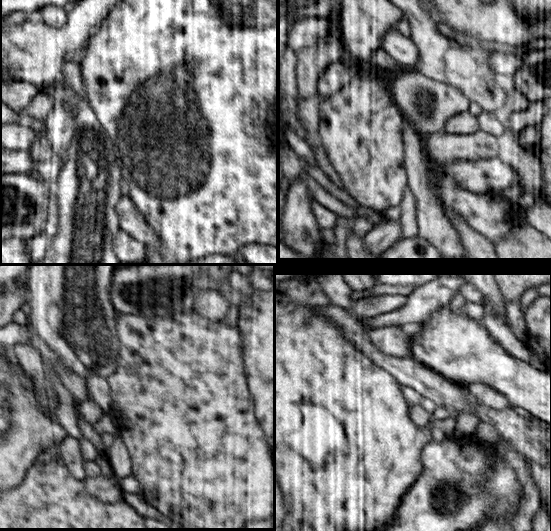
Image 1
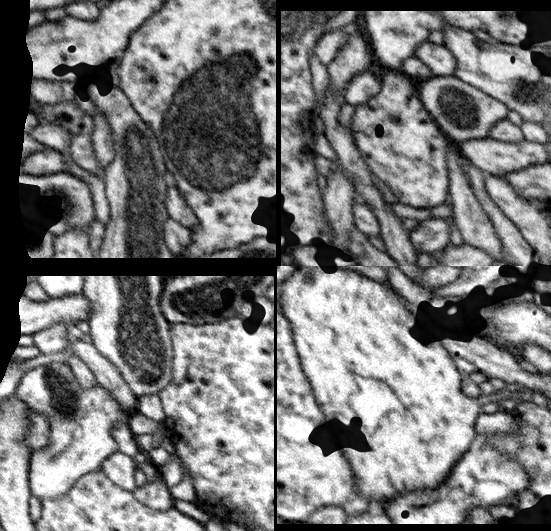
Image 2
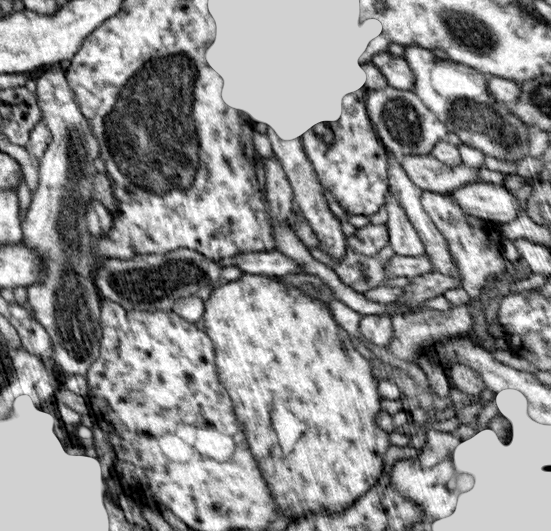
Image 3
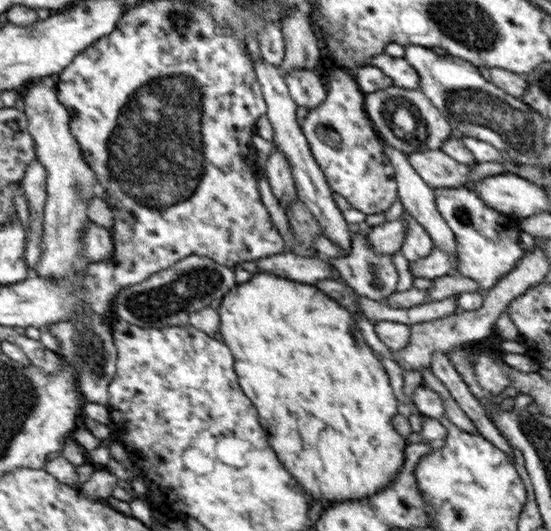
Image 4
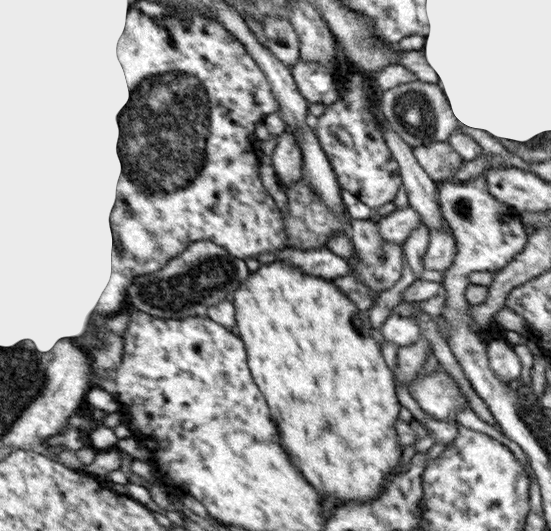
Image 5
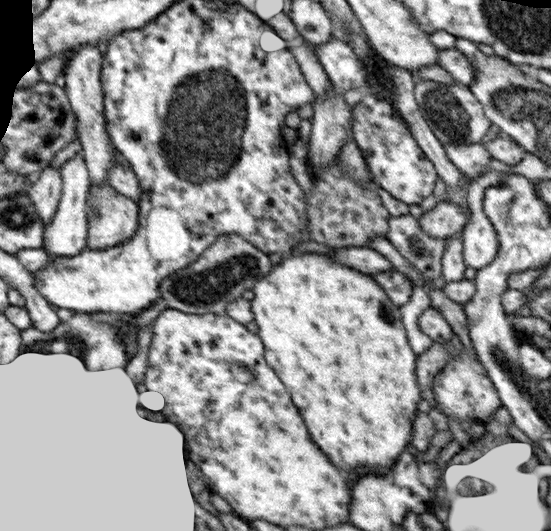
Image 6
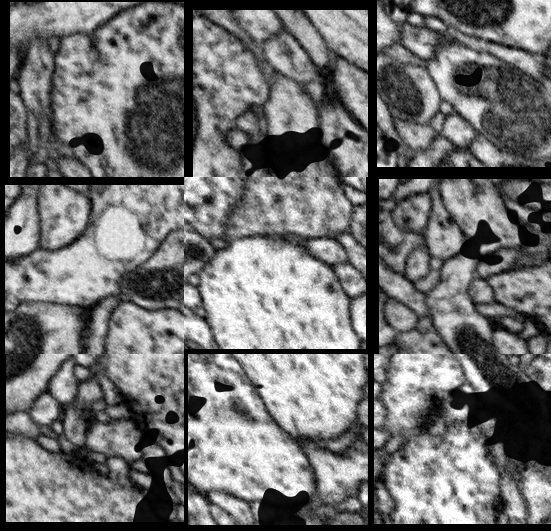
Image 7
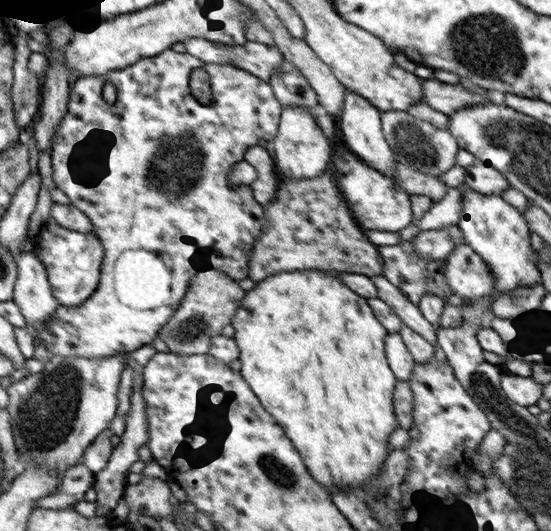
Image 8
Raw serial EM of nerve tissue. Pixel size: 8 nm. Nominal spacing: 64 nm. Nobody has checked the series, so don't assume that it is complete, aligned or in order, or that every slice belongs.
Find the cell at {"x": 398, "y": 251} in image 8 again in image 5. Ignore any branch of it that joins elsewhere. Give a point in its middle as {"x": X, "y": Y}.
{"x": 380, "y": 265}

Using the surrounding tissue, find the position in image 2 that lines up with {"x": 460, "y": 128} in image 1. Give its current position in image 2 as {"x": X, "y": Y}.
{"x": 504, "y": 134}

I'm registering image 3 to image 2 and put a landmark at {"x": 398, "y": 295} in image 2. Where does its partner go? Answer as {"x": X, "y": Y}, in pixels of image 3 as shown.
{"x": 328, "y": 315}

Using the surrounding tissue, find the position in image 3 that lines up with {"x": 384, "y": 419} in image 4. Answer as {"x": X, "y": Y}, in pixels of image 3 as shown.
{"x": 362, "y": 418}

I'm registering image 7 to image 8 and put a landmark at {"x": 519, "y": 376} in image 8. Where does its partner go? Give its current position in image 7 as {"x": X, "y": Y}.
{"x": 511, "y": 328}

